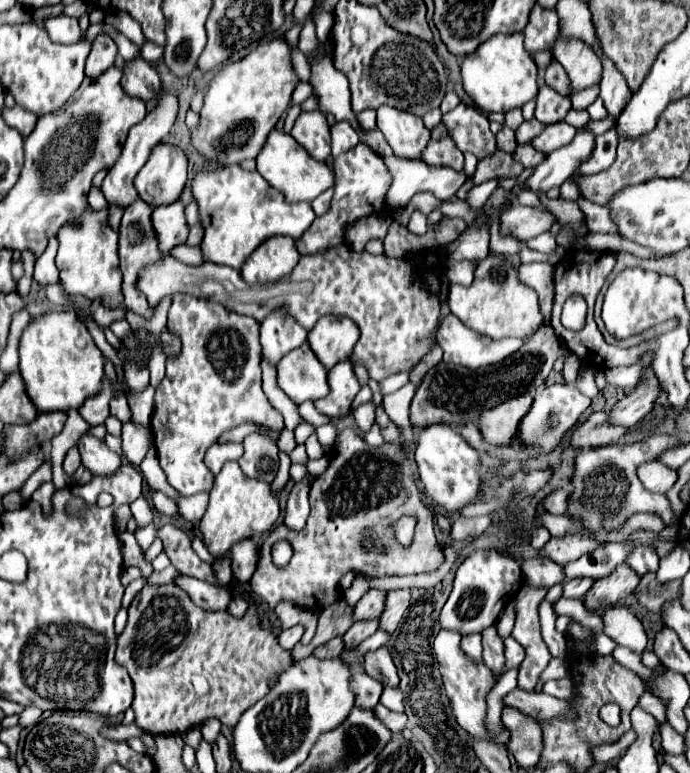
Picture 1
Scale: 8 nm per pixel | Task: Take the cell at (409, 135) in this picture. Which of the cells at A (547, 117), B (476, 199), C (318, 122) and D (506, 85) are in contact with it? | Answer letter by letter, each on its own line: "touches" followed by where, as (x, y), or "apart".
A: apart
B: apart
C: apart
D: apart

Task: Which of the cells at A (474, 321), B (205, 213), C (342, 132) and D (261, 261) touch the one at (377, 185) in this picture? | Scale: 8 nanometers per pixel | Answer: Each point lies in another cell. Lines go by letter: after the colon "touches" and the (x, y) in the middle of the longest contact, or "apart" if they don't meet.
A: apart
B: touches (306, 229)
C: touches (347, 150)
D: touches (296, 248)

